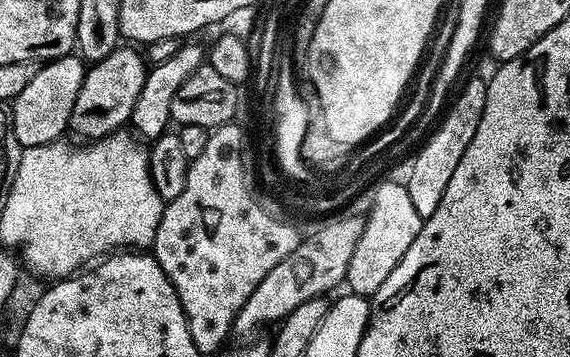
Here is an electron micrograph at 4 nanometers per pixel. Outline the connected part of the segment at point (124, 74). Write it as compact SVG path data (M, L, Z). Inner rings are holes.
M127 44L120 45L109 52L105 60L94 63L88 69L81 84L81 92L77 92L77 100L73 103L69 130L72 135L75 133L79 137L76 139L86 140L88 143L98 142L100 138L120 133L130 123L137 96L141 96L141 84L145 84L149 69L144 55L135 50L138 49Z

